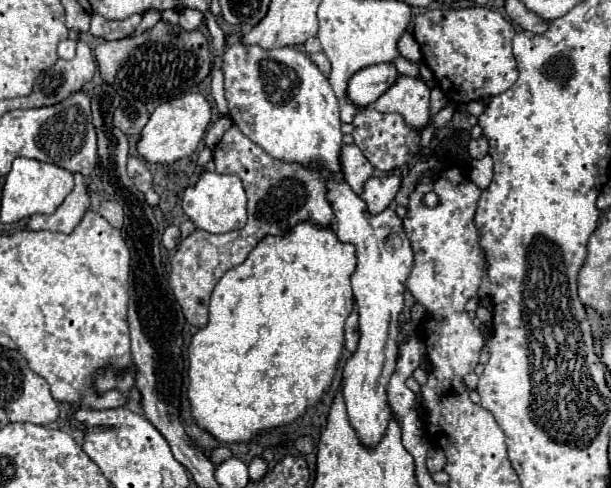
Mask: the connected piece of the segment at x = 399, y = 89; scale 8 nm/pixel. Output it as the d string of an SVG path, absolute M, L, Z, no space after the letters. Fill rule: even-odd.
M398 75L396 83L372 107L380 113L400 113L410 127L422 129L430 119L430 89L418 77Z

